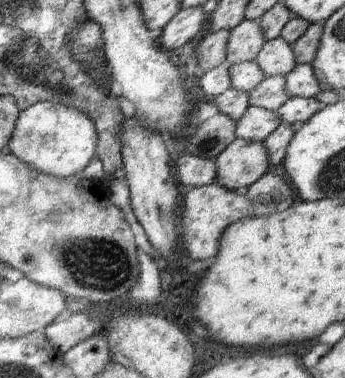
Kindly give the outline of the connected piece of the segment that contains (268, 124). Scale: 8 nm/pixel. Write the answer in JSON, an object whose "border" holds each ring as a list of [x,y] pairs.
{"border":[[[249,106],[244,116],[236,121],[235,135],[238,139],[264,142],[281,122],[276,111]]]}

